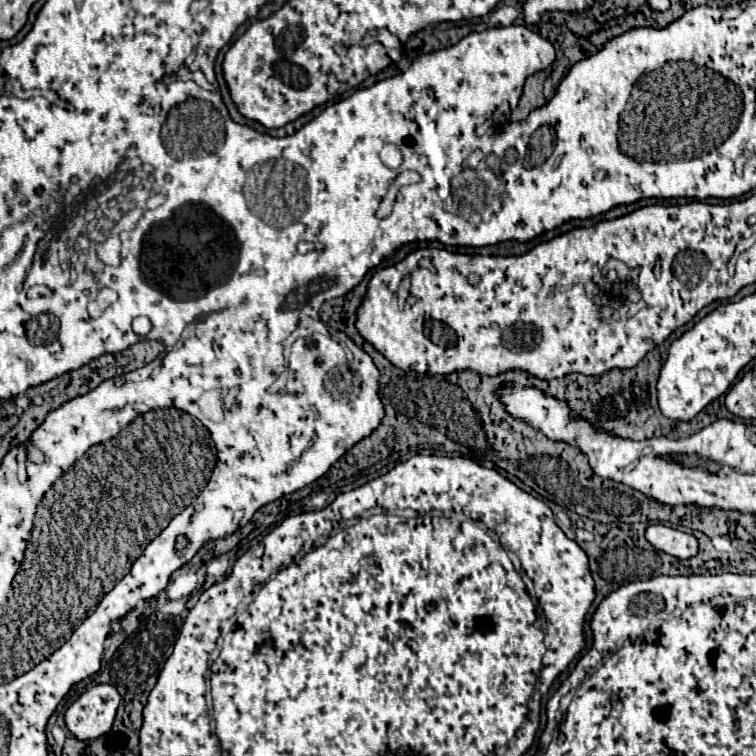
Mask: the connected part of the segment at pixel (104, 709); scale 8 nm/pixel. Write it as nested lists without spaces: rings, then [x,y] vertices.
[[[98,684],[90,690],[86,690],[68,710],[66,710],[66,726],[78,740],[94,740],[102,734],[106,734],[116,718],[116,710],[122,702],[122,696],[112,684]]]

